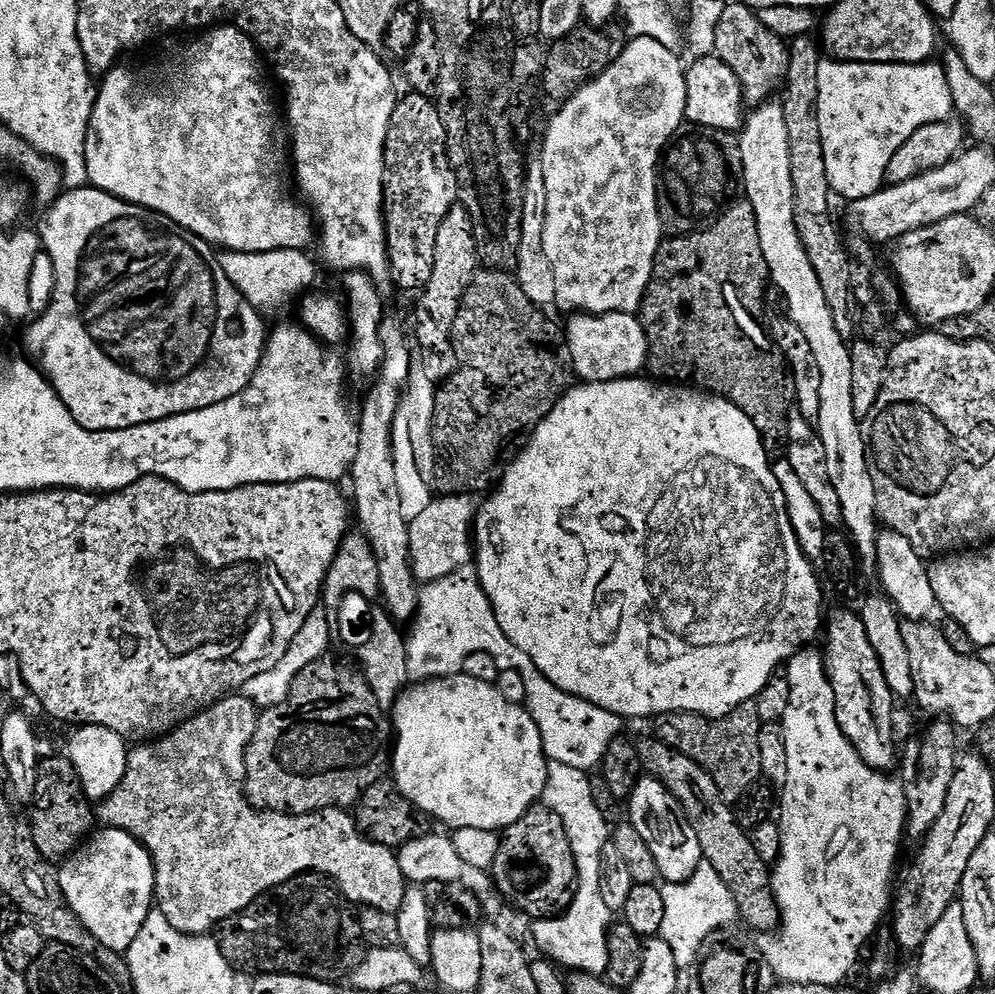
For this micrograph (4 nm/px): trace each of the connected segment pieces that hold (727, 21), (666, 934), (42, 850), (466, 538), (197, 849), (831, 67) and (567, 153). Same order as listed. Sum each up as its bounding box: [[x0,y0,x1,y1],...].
[[715,2,789,106],[660,862,738,970],[28,755,94,864],[409,495,478,585],[98,694,406,936],[818,59,954,202],[539,37,686,314]]

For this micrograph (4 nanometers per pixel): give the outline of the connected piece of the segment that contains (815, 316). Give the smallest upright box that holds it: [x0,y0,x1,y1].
[738,102,878,570]

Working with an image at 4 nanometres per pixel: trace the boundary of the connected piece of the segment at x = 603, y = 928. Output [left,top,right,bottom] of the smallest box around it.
[531,761,614,977]

